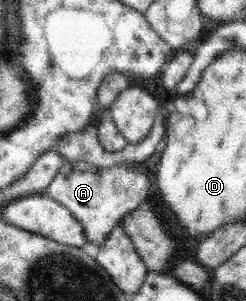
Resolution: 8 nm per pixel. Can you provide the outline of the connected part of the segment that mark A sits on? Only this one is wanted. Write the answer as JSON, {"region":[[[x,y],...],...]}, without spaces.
{"region":[[[64,161],[54,180],[48,185],[46,197],[64,205],[69,213],[84,227],[84,237],[88,243],[100,244],[110,236],[112,229],[133,209],[144,206],[148,195],[153,192],[154,176],[148,175],[148,170],[136,167],[114,165],[107,169],[97,167],[86,161]]]}

